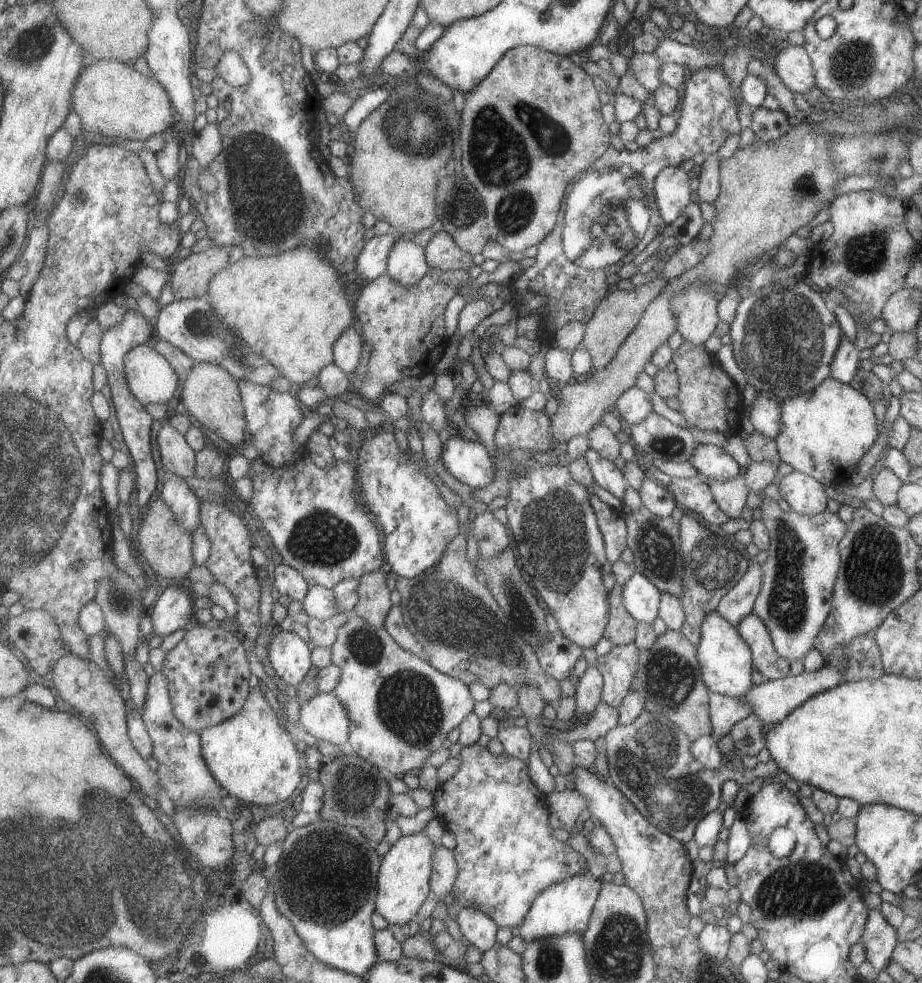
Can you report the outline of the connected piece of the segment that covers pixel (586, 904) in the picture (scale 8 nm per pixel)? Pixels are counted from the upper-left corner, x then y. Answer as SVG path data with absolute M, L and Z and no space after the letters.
M589 872L553 883L536 898L521 927L524 944L531 944L533 941L548 937L562 937L569 933L579 933L584 936L588 928L589 914L592 914L592 908L598 899L597 892L599 892L599 880L593 878Z

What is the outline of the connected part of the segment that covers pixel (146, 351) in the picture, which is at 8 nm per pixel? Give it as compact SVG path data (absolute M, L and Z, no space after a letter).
M151 342L132 348L125 355L125 366L128 383L133 394L145 405L153 403L166 404L173 396L176 396L179 388L179 376L176 369L163 356Z

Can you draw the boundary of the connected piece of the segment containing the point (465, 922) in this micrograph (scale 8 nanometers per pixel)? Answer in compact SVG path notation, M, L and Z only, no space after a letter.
M473 907L461 908L456 921L466 941L486 953L496 946L499 925L493 917Z

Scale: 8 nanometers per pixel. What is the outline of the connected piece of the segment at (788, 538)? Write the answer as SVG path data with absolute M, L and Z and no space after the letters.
M767 496L761 499L755 513L765 525L770 545L767 550L768 557L760 565L762 583L752 611L767 627L775 652L779 656L788 661L803 660L807 651L812 648L818 628L831 610L832 586L840 565L838 542L845 534L846 524L837 517L837 513L831 513L827 509L814 515L800 515L791 510L783 511L777 505L777 501Z

